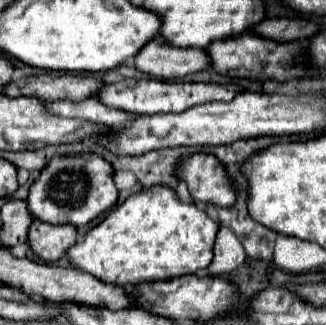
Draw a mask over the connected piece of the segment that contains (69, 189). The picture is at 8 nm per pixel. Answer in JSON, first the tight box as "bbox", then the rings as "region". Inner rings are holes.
{"bbox":[28,154,118,226],"region":[[[66,154],[54,156],[40,178],[30,186],[28,208],[34,218],[48,224],[72,224],[84,226],[102,212],[110,210],[118,200],[118,188],[114,186],[114,168],[98,154]]]}

